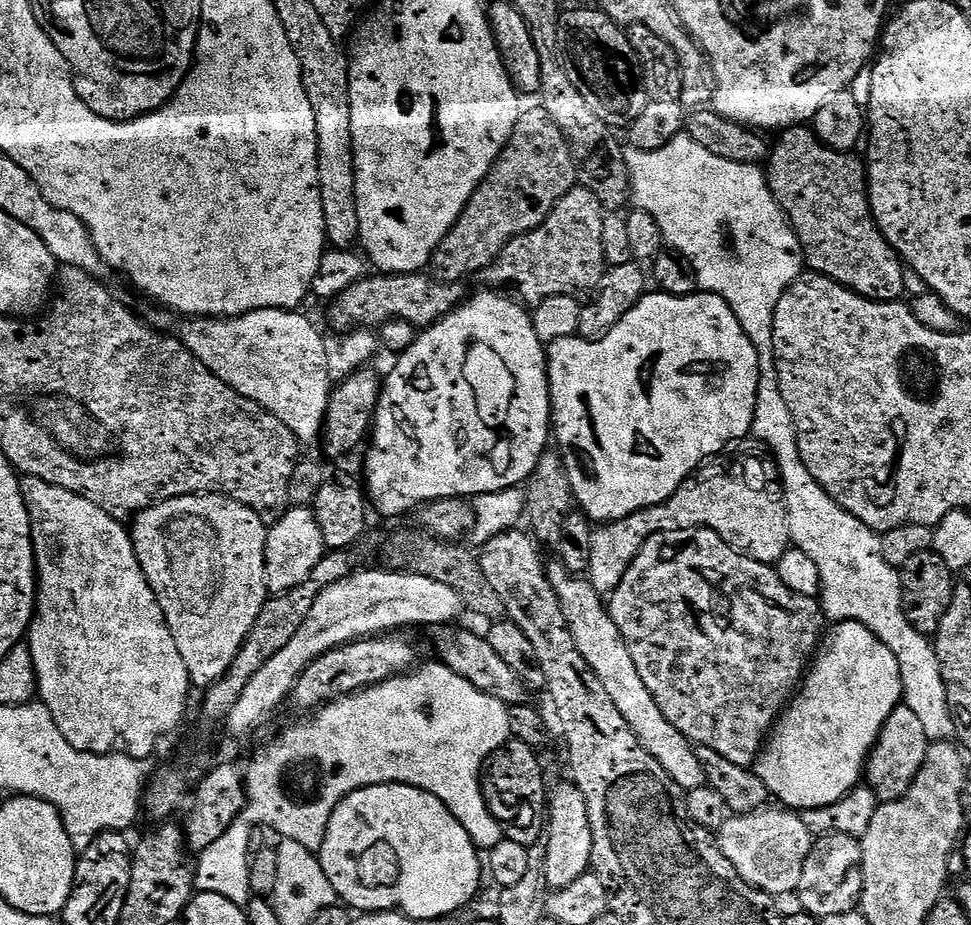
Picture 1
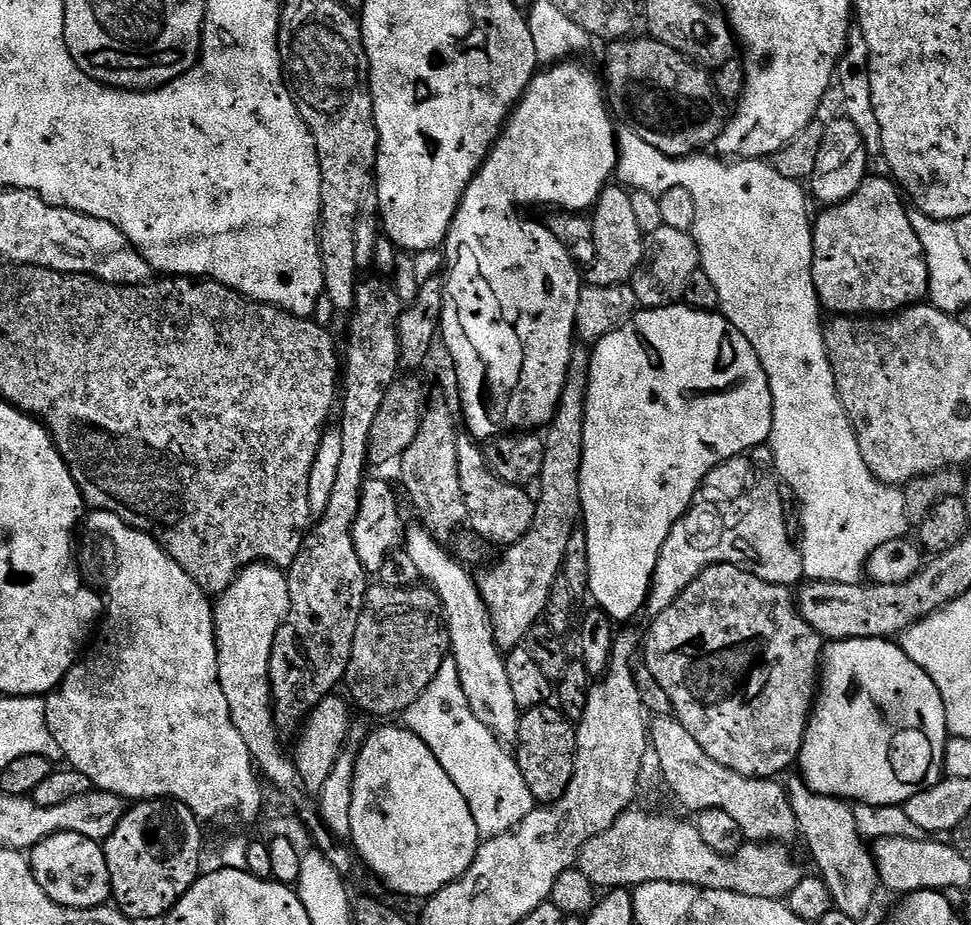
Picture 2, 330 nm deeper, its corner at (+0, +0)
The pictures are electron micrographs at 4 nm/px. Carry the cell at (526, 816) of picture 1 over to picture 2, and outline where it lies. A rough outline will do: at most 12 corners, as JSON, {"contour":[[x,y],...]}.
{"contour":[[555,706],[527,709],[516,765],[533,801],[566,794],[576,729]]}

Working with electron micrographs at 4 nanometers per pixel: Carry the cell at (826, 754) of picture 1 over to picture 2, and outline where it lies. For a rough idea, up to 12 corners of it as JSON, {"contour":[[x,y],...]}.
{"contour":[[825,643],[798,761],[905,805],[944,776],[938,686],[899,643]]}

